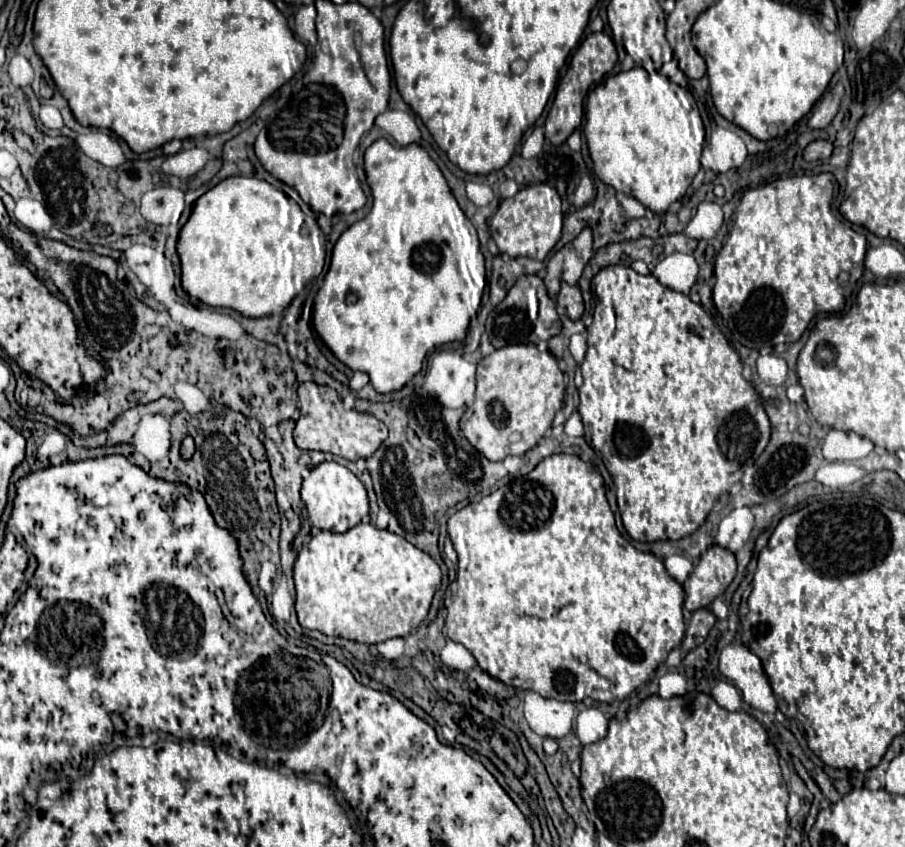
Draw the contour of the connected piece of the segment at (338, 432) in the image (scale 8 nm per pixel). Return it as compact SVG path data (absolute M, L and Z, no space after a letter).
M302 383L298 387L300 419L294 429L294 443L304 451L328 451L350 461L368 459L388 437L386 425L368 413L344 411L340 395L330 387L320 387L316 383Z

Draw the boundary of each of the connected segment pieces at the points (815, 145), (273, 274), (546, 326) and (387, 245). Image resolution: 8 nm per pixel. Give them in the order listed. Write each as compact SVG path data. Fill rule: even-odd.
M818 139L818 141L812 141L806 151L804 151L804 159L806 161L818 161L818 159L828 159L832 155L832 149L834 145L830 141L824 141L824 139Z
M228 177L196 199L192 215L180 231L178 255L182 261L182 287L188 295L210 307L232 309L244 317L278 315L304 290L308 281L322 273L325 243L316 219L304 215L300 205L286 197L286 193L256 177Z
M524 275L522 279L518 279L516 285L508 291L506 299L494 307L494 311L488 315L488 321L486 321L486 333L490 337L490 343L496 349L512 345L512 343L547 341L560 331L560 319L556 313L556 305L548 297L544 282L538 275Z
M378 139L364 153L364 171L374 205L362 221L350 225L336 241L330 269L314 297L312 323L346 367L368 373L378 393L392 393L422 369L424 357L436 345L464 341L471 317L480 308L486 271L475 227L458 207L438 165L420 145L394 147L386 139ZM444 229L450 231L446 235L450 243L442 235Z

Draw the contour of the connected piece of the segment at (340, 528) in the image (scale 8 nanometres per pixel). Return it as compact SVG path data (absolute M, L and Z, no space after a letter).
M324 461L310 471L302 483L302 501L306 503L310 523L326 531L336 529L336 533L346 533L368 515L368 495L362 481L334 461Z

